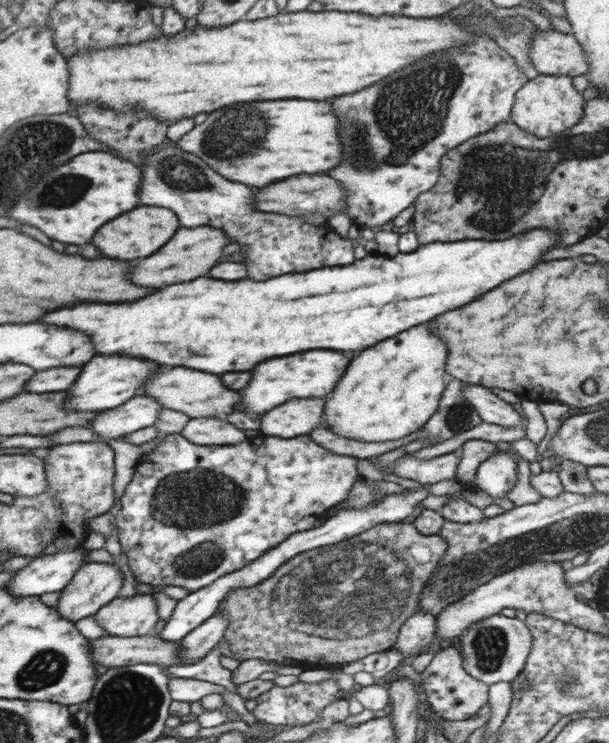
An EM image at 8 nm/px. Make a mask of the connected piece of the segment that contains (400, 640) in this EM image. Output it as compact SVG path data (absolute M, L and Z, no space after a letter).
M418 610L417 614L411 616L400 628L395 649L408 661L407 656L413 657L415 654L420 654L418 650L429 644L433 634L434 618L431 614Z

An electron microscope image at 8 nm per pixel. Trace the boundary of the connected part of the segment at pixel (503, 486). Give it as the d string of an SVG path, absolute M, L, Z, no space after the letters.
M504 450L486 458L474 472L471 478L475 488L495 498L501 498L516 481L516 464Z

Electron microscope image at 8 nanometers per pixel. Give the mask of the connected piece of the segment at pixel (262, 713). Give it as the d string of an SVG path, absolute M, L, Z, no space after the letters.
M320 680L319 682L297 681L287 687L273 686L267 692L258 694L249 704L249 711L256 721L271 725L305 726L313 722L319 712L338 698L338 684L333 680Z

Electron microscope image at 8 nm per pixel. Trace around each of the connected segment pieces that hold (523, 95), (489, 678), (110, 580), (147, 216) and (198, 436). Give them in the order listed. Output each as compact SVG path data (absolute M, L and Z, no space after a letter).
M539 74L520 89L515 96L511 122L535 136L547 138L569 130L581 120L583 100L581 94L573 90L571 78L567 76L548 76Z
M498 613L478 620L460 635L463 671L488 686L497 682L511 682L524 671L528 655L531 654L531 639L525 623L517 618L510 619Z
M85 563L84 567L77 572L72 582L68 584L68 587L60 593L57 610L63 618L69 619L74 623L88 616L96 615L101 609L107 606L107 604L110 604L118 598L117 594L119 594L119 590L123 588L123 582L125 582L123 570L121 570L116 563Z
M137 206L125 216L119 216L117 220L113 220L113 224L105 224L105 228L97 232L93 242L105 256L111 256L111 258L123 258L123 260L143 258L143 256L153 254L159 246L163 246L173 236L177 226L179 224L171 210L153 208L153 206Z
M191 418L178 432L185 440L196 445L233 445L247 439L241 429L237 429L225 419Z

